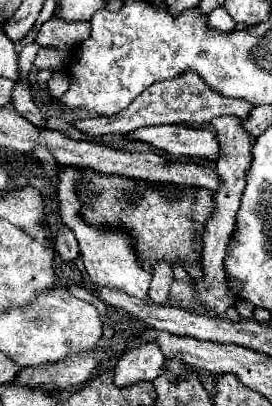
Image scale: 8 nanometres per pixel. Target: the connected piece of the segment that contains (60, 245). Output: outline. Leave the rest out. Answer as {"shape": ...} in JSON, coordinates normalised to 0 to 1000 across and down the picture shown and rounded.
{"shape":[[[232,549],[217,554],[210,579],[202,579],[202,613],[210,613],[210,623],[217,623],[217,633],[224,633],[232,648],[261,648],[290,628],[283,589],[276,589],[268,569],[246,564]]]}

